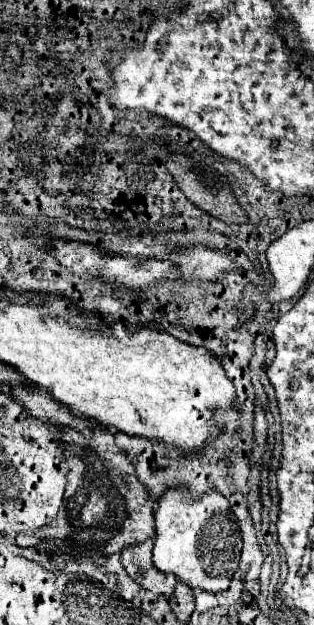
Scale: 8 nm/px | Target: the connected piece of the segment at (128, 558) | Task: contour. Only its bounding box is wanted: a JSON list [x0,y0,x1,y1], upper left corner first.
[121,539,177,597]

